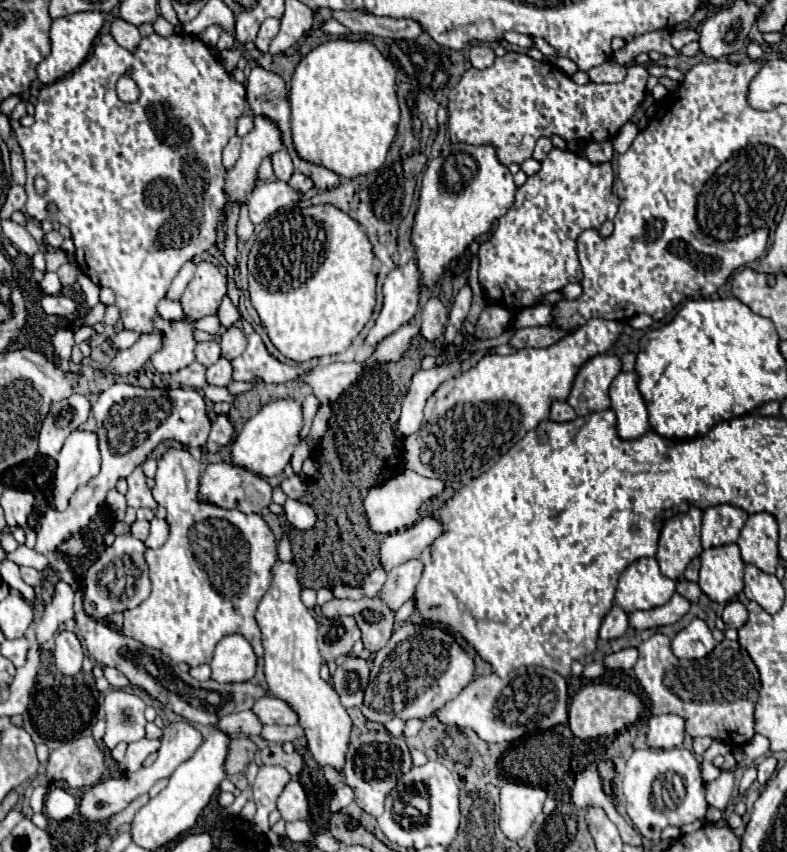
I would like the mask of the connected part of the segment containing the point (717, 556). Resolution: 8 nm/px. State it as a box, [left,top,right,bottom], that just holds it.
[700,544,744,602]

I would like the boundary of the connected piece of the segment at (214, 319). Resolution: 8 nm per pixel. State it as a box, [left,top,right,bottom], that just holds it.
[198,315,220,335]

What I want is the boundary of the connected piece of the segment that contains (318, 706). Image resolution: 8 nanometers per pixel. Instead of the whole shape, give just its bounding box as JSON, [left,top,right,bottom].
[256,562,352,774]

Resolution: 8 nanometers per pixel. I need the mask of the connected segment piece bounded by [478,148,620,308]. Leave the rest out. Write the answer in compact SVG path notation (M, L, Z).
M552 148L548 158L542 162L540 172L530 176L516 192L516 200L512 208L498 220L498 228L494 234L480 244L480 284L488 290L488 296L506 308L522 308L538 302L540 296L548 292L562 290L570 282L582 280L582 268L578 264L578 254L574 252L574 244L578 232L586 228L600 228L602 222L612 220L618 212L618 196L612 192L614 172L610 162L590 162L586 156Z

